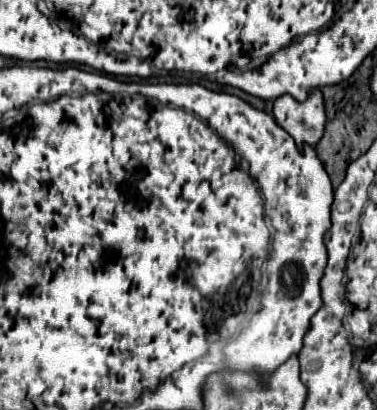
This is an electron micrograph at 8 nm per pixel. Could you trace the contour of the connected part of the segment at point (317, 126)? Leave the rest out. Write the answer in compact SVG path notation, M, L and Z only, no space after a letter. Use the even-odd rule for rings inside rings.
M313 90L309 92L307 100L297 102L293 96L285 94L273 102L273 118L297 140L297 144L315 146L325 128L323 96L319 90Z

